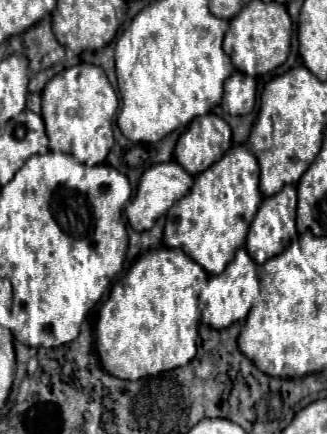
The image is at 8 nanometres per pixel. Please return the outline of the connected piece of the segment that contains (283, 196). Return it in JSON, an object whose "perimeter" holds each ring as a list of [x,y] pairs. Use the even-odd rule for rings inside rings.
{"perimeter":[[[285,186],[275,196],[269,196],[263,200],[263,204],[259,206],[259,212],[251,222],[251,228],[247,234],[247,246],[245,246],[249,250],[249,256],[255,260],[255,264],[263,264],[269,258],[281,254],[281,250],[285,250],[285,246],[289,246],[289,242],[297,238],[295,208],[297,208],[297,192],[293,186]]]}

